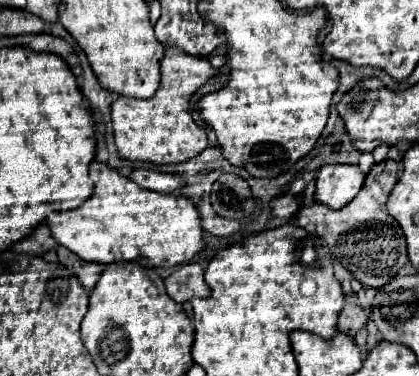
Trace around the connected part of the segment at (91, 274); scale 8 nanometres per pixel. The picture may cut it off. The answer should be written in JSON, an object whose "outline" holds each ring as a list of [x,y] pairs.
{"outline":[[[75,260],[75,264],[69,266],[69,270],[77,276],[77,280],[81,282],[81,286],[85,286],[85,290],[93,290],[93,286],[97,284],[97,278],[101,276],[101,272],[105,270],[103,264],[93,264],[93,262],[85,262],[85,260]]]}

